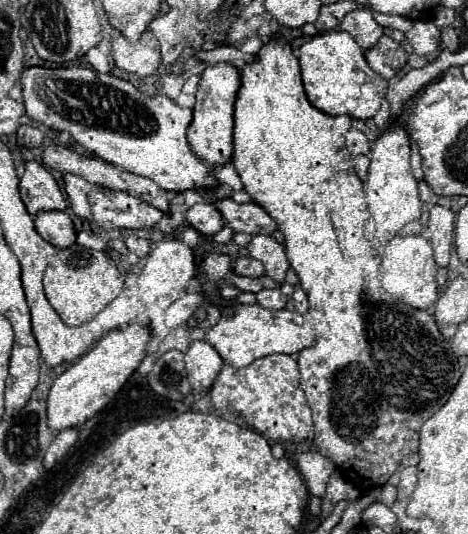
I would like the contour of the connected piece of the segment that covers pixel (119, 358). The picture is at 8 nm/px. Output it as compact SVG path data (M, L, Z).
M128 324L126 328L108 330L92 350L80 356L66 372L62 372L54 380L48 398L50 426L54 430L76 426L86 422L98 410L102 410L138 370L140 362L148 354L150 340L152 340L152 330L150 326L144 324Z

